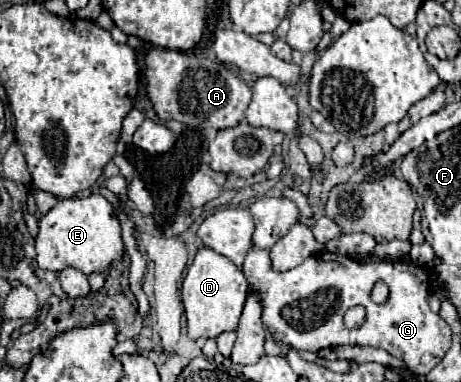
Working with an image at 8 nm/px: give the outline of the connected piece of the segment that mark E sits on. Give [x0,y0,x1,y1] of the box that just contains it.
[37,194,125,274]

